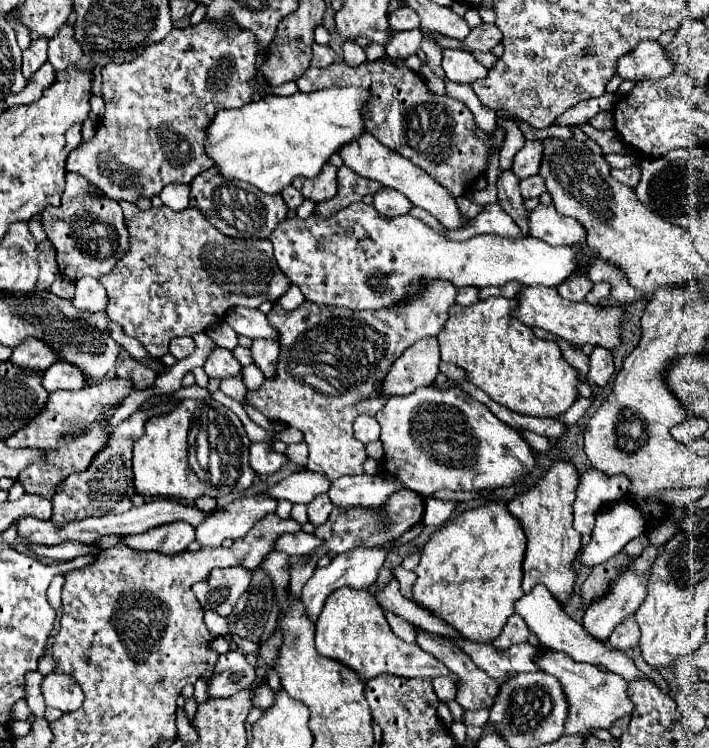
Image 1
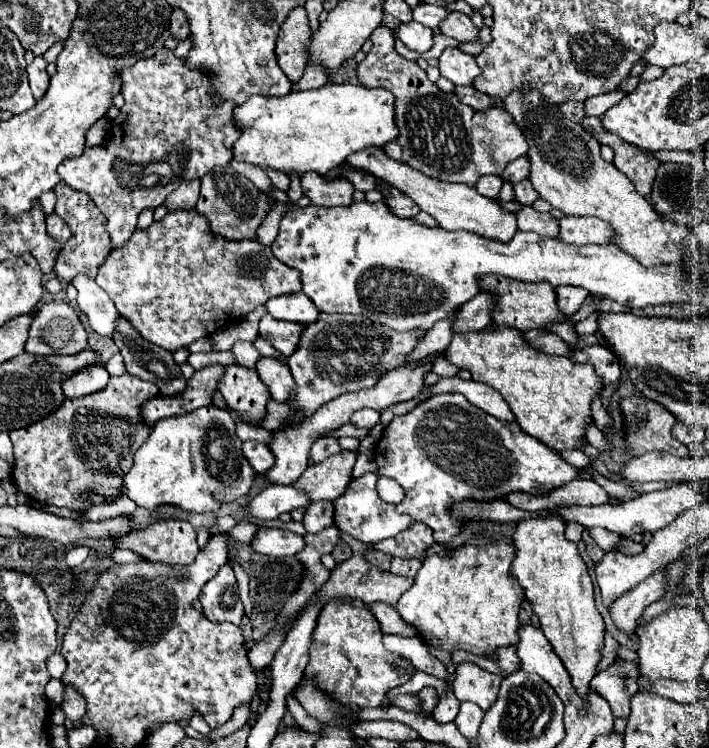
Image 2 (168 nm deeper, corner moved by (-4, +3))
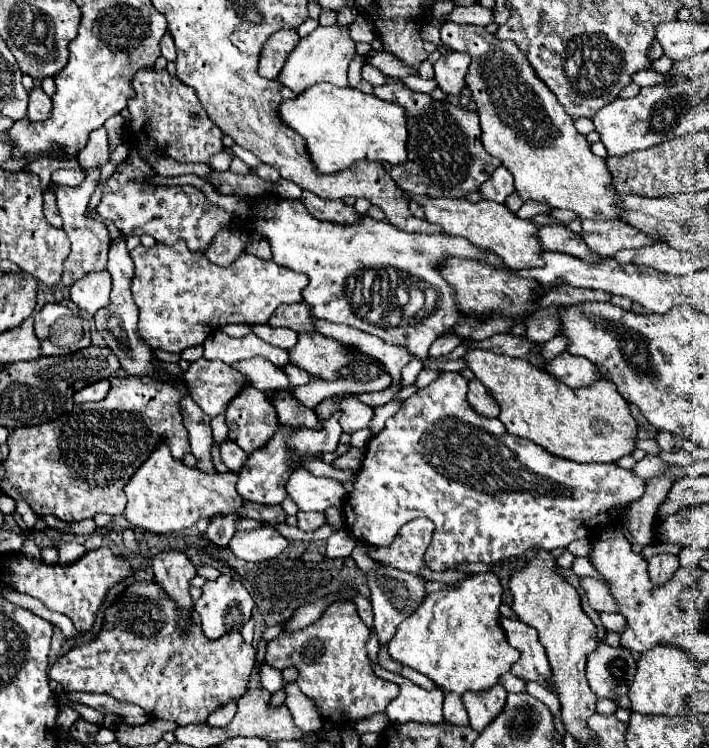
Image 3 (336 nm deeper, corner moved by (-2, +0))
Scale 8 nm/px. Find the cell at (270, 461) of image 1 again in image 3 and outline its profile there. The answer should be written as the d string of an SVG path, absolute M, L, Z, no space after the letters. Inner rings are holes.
M224 441L220 453L222 453L222 461L230 471L240 471L246 465L248 453L242 451L242 447L238 447L234 441Z

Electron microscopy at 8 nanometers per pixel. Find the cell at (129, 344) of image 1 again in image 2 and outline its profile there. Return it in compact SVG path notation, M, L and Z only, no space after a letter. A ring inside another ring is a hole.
M84 274L76 276L70 284L78 290L78 306L82 314L86 314L90 326L98 334L110 336L118 322L118 312L108 294L96 284L94 278L88 278Z

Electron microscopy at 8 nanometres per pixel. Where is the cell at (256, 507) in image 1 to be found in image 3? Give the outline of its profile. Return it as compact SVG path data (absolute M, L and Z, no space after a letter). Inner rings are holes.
M304 467L292 471L286 483L286 493L300 511L326 511L330 505L340 507L342 499L346 499L346 489L340 481L314 477Z

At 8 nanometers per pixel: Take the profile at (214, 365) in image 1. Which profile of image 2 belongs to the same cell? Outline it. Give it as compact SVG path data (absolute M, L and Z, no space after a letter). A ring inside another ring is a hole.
M238 364L228 366L218 384L218 390L224 396L228 408L234 410L242 422L250 426L262 424L270 392L254 370L242 368Z

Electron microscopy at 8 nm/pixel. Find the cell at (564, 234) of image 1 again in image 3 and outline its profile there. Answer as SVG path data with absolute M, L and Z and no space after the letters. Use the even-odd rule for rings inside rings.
M582 221L582 239L600 257L612 257L622 249L654 243L646 233L626 221Z

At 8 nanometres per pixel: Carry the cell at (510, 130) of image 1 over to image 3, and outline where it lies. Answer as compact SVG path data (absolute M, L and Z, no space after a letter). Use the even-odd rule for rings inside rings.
M524 203L520 207L520 211L516 211L516 215L522 217L522 219L530 219L536 213L548 213L548 211L550 211L550 207L546 207L546 205L540 205L540 203Z

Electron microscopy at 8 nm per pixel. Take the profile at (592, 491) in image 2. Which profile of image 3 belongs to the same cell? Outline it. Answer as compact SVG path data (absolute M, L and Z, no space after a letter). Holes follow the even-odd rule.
M646 455L642 461L636 463L632 473L640 479L650 479L650 477L658 477L660 469L662 469L662 461L656 455Z

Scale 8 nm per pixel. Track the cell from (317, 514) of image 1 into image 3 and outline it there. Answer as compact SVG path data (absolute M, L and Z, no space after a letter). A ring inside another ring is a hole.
M314 511L314 513L298 513L298 527L306 533L314 533L316 529L320 529L322 525L326 525L326 515L322 511Z

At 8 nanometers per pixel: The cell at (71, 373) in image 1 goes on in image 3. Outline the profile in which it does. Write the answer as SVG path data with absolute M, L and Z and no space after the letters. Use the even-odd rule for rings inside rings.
M102 379L98 383L90 383L86 387L82 387L82 391L76 391L74 393L74 403L86 403L86 401L100 401L106 397L110 389L110 383L108 379Z

